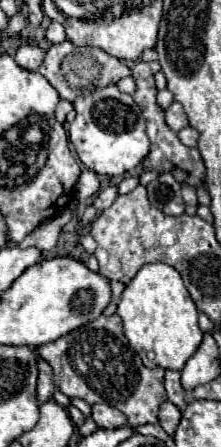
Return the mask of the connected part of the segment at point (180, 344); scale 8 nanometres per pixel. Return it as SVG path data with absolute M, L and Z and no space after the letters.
M165 262L145 264L137 272L119 298L117 314L123 320L129 344L149 368L161 366L165 370L181 370L203 340L203 330L197 324L197 306L187 292L181 274Z

